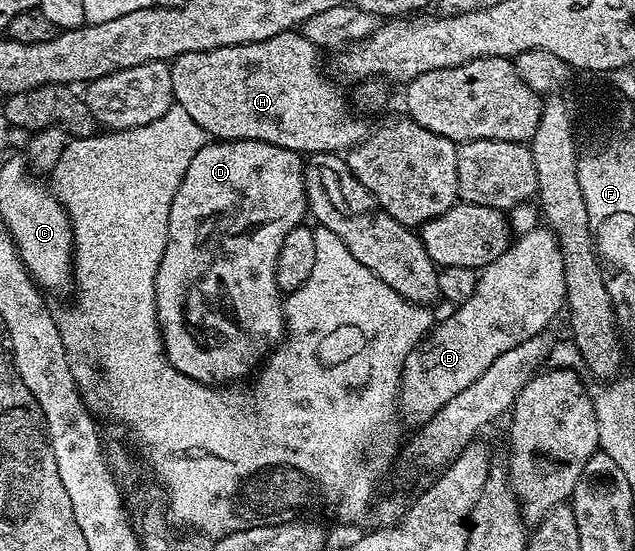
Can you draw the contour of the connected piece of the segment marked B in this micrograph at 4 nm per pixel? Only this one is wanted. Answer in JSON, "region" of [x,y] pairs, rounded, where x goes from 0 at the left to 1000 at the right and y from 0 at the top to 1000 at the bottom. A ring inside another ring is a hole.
{"region":[[[849,410],[827,428],[817,428],[802,441],[800,452],[778,475],[754,488],[746,534],[734,541],[734,548],[710,561],[712,568],[699,583],[688,586],[680,601],[663,617],[639,650],[636,670],[630,681],[630,724],[627,748],[650,773],[663,773],[690,750],[702,730],[715,717],[740,701],[740,693],[753,693],[765,672],[772,672],[772,657],[797,635],[809,635],[816,621],[828,621],[828,613],[841,613],[858,601],[857,595],[876,572],[883,572],[891,552],[888,535],[888,470],[872,423],[861,412]]]}

